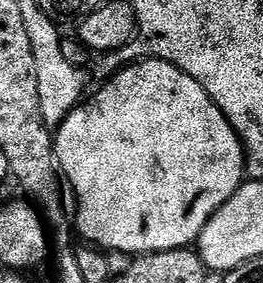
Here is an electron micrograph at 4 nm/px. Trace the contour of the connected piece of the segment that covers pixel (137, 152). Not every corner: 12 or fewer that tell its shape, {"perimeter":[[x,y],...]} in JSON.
{"perimeter":[[147,57],[57,126],[77,233],[193,247],[246,152]]}

